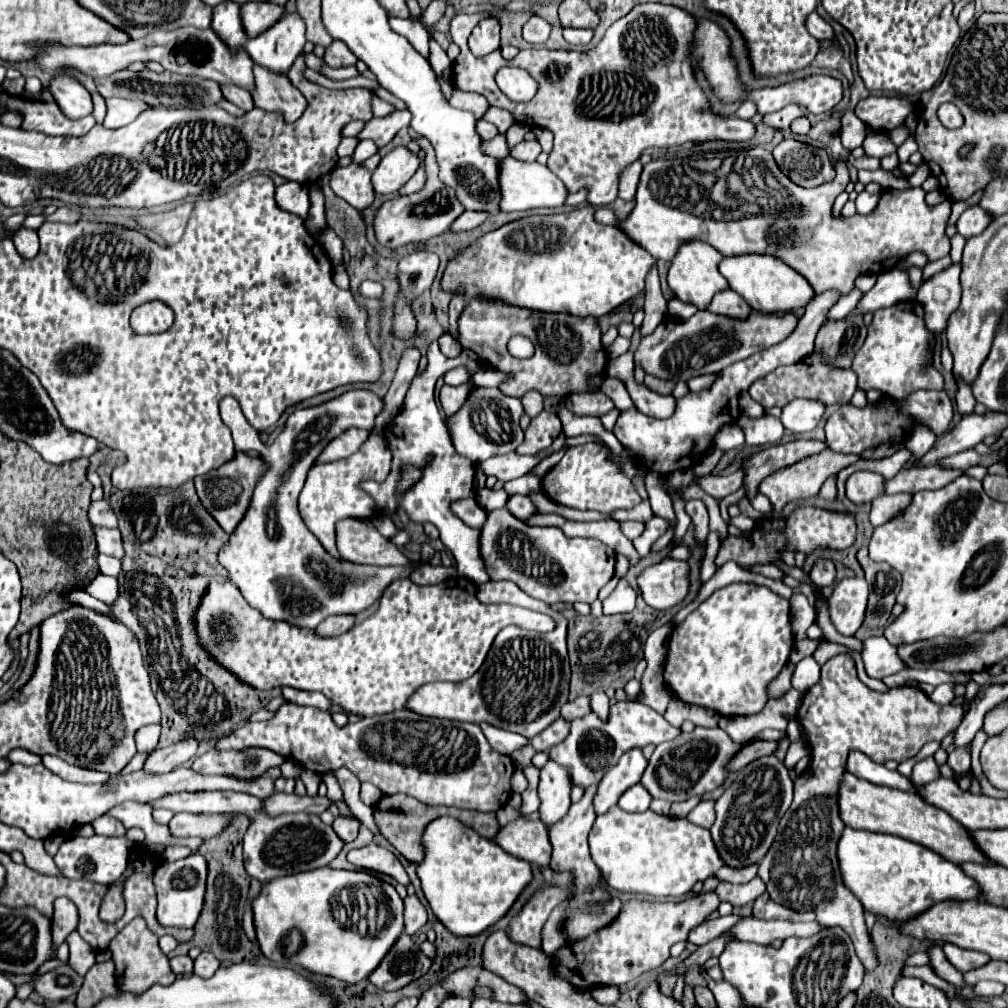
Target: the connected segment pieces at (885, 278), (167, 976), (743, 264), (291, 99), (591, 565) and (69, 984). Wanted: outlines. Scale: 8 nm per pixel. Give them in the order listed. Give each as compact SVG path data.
M891 269L891 271L879 275L875 287L859 299L857 307L847 317L855 317L855 313L859 313L859 315L873 313L875 309L883 309L883 307L891 307L899 301L915 299L915 295L917 295L917 291L911 289L907 271Z
M135 917L109 945L109 951L113 953L115 961L115 979L121 991L131 991L131 993L143 993L147 987L161 983L161 985L171 985L175 981L175 973L169 967L167 955L161 953L157 945L157 937L147 929L143 917Z
M739 255L739 257L725 257L719 263L721 275L727 279L729 287L745 297L753 311L759 313L789 313L801 307L807 307L807 301L815 297L811 285L805 277L801 277L795 269L779 261L771 255Z
M259 65L253 67L255 73L255 89L253 89L253 101L255 107L263 111L279 111L287 123L293 123L305 109L307 101L303 93L291 81L287 75L271 73L269 69L263 69Z
M495 509L487 513L487 521L481 527L479 537L481 559L491 579L509 579L517 583L531 597L545 603L593 603L599 589L605 587L615 571L615 551L609 545L593 537L567 537L559 527L529 527L513 517L507 509Z
M59 967L57 971L49 971L43 975L31 973L31 975L13 975L5 973L9 981L13 981L15 987L21 987L23 983L33 983L33 989L49 1001L67 999L71 995L77 995L77 991L83 985L83 977L79 977L71 967Z

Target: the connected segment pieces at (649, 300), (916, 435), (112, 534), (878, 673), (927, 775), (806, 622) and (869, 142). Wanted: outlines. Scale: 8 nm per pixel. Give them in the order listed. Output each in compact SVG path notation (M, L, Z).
M653 265L647 273L645 279L645 321L641 325L641 333L649 335L665 317L667 313L667 301L661 295L661 287L659 287L659 275L657 275L657 265Z
M915 427L913 433L909 435L909 439L905 441L905 447L913 453L913 459L919 461L921 457L925 457L925 453L931 449L931 445L937 441L937 437L929 431L929 429L919 429Z
M95 527L95 537L97 537L97 547L99 553L123 559L123 537L119 529L103 529L103 527Z
M883 635L871 636L863 641L863 645L865 645L865 649L863 649L861 657L863 657L869 677L883 679L887 675L907 669L907 665L903 665L903 661L899 661L897 648L890 644Z
M927 757L923 761L919 761L915 767L913 767L913 773L911 773L911 781L915 785L927 785L931 781L935 781L939 775L939 769L937 769L937 763L933 757Z
M793 593L793 597L789 599L791 603L791 625L793 625L793 633L795 637L805 637L807 627L815 621L815 607L809 605L807 597L801 593Z
M873 133L873 135L865 137L863 149L865 149L867 157L879 157L881 159L881 157L893 153L897 147L889 141L889 137L885 133Z

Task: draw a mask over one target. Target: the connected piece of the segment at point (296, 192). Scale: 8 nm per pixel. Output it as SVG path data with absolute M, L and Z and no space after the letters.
M287 181L283 185L277 187L275 199L279 203L281 209L295 213L299 217L307 217L309 211L309 190L306 185L295 183L295 181Z

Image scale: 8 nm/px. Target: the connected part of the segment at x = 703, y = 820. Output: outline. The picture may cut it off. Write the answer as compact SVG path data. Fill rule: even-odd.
M701 801L685 819L695 823L695 825L701 825L701 827L711 827L715 823L715 809L713 809L715 801Z

